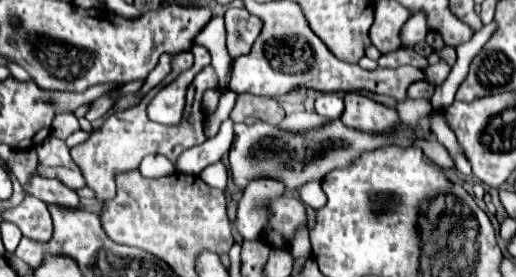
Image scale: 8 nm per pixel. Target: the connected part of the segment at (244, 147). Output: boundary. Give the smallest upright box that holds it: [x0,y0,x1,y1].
[230,118,430,188]

